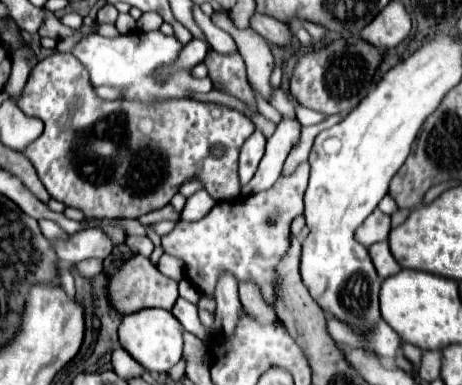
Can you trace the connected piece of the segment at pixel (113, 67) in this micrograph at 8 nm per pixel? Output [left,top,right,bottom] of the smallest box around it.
[71,30,213,102]

